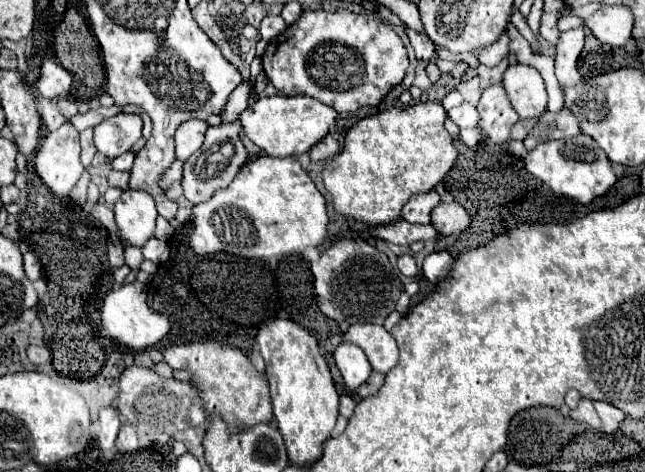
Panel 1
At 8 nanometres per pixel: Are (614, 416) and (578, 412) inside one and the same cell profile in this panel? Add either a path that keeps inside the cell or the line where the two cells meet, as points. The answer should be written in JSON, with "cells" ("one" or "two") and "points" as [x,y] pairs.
{"cells":"two","points":[[594,401],[596,412],[599,414],[599,417],[602,421],[601,431]]}

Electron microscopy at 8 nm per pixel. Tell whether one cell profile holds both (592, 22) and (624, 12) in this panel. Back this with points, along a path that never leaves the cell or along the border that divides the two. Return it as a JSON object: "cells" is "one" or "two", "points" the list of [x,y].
{"cells":"one","points":[[608,21]]}

